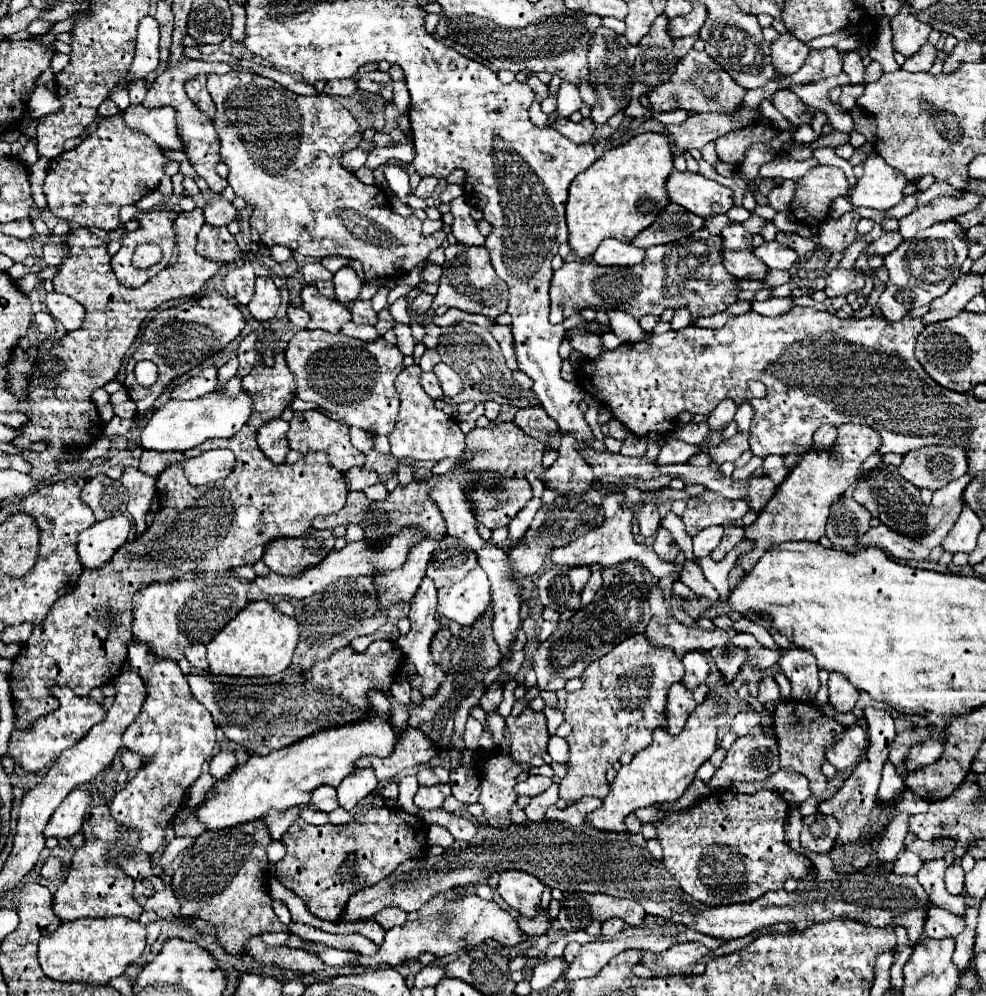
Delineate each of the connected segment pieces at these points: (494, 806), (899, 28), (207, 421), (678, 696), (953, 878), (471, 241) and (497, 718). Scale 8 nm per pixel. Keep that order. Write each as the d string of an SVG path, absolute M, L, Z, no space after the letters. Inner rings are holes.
M489 753L479 759L479 773L483 773L479 803L483 805L483 817L489 825L497 829L507 829L511 825L509 809L517 801L513 787L517 785L515 777L521 771L521 765L503 753Z
M903 9L903 13L897 13L891 21L893 27L893 47L895 51L903 53L905 57L911 57L919 51L921 45L927 43L927 37L931 33L931 25L917 21L909 9Z
M231 377L223 389L205 393L193 401L173 401L169 399L161 409L157 409L149 423L141 431L141 447L155 451L185 451L201 445L209 437L231 437L235 435L253 409L253 399L249 391L241 389L241 377Z
M681 683L671 685L669 697L667 697L667 709L665 709L667 729L671 735L681 733L687 717L705 699L705 695L707 695L705 685L699 685L695 691L685 689L685 685L681 685Z
M953 863L953 865L947 867L947 871L945 871L945 883L947 883L947 891L949 893L953 893L953 895L963 893L963 875L965 873L963 873L961 865Z
M457 197L451 203L451 215L453 215L453 235L457 241L465 243L465 245L483 245L485 237L477 231L477 223L471 217L471 205L465 201L465 197Z
M495 711L495 713L489 713L487 715L487 727L489 727L489 731L493 733L493 737L495 737L495 745L499 747L499 743L501 743L501 739L503 739L503 729L505 729L505 719Z

